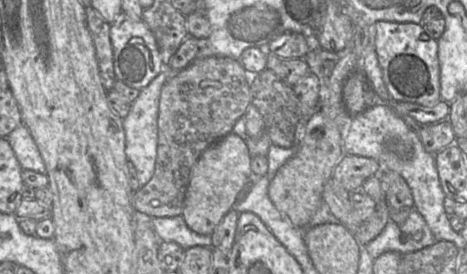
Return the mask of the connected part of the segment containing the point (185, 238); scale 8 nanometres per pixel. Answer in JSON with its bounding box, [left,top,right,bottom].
[151,215,212,250]

